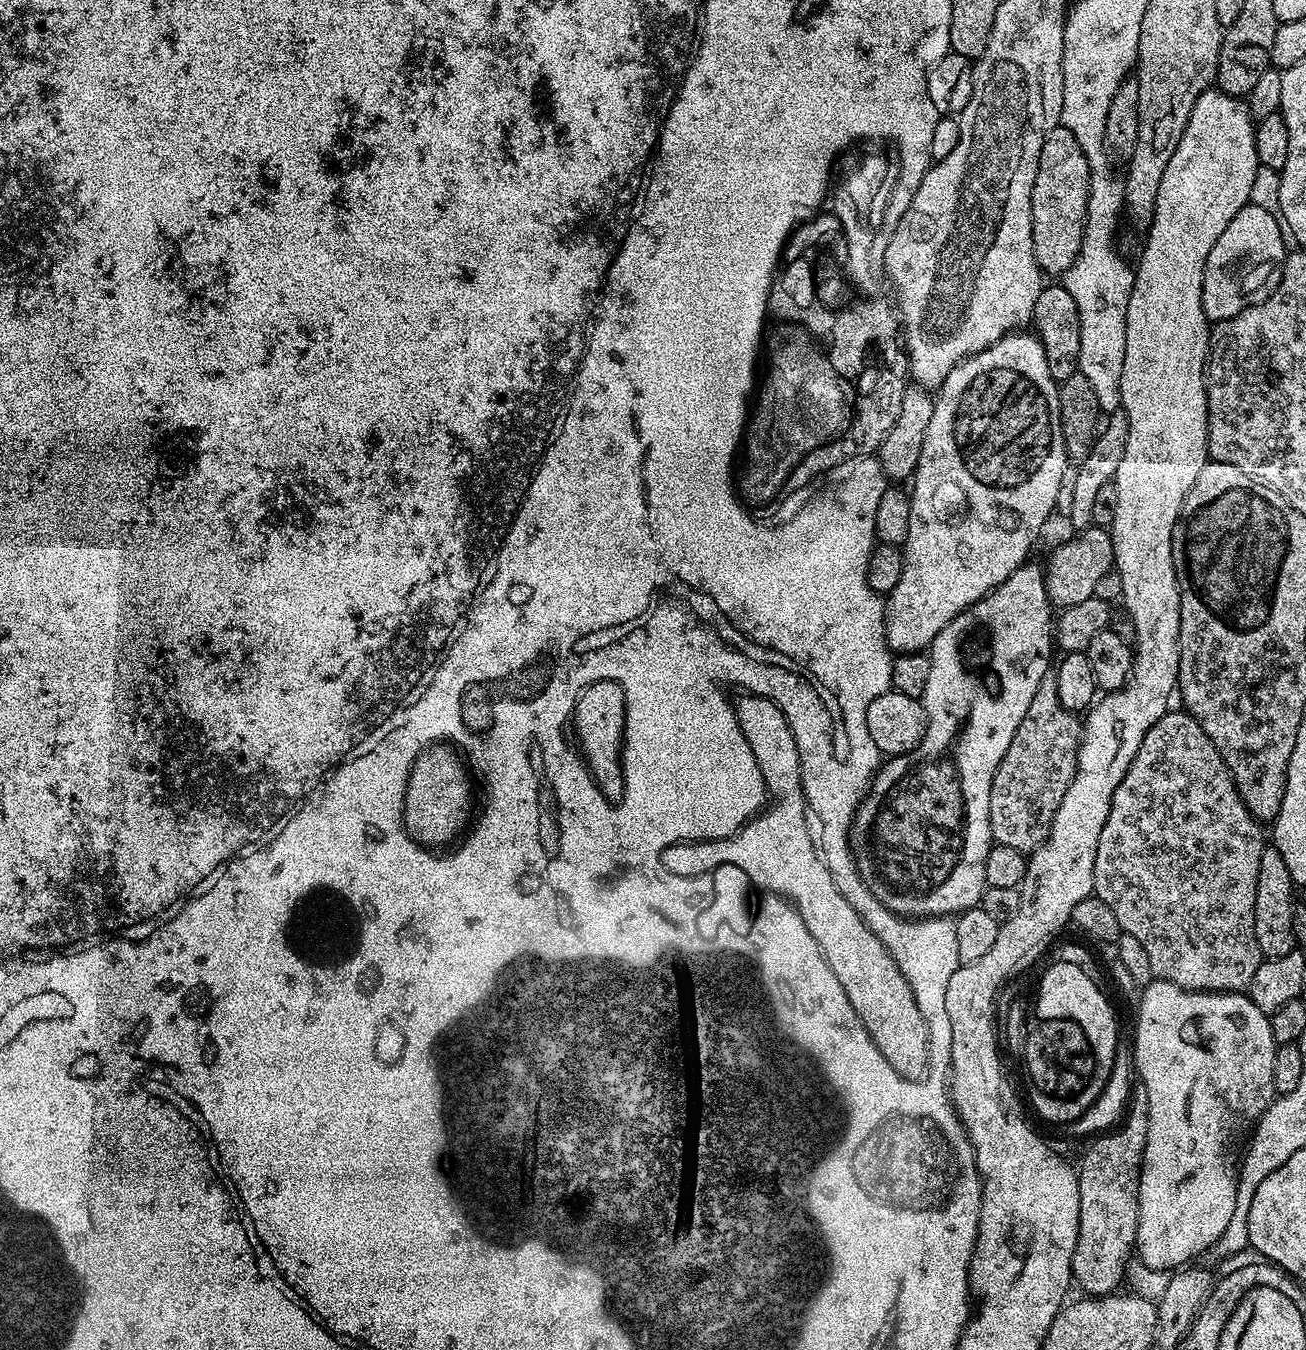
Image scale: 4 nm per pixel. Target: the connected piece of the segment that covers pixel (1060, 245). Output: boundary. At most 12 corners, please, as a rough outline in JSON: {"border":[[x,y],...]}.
{"border":[[1062,126],[1042,142],[1034,258],[1063,277],[1078,258],[1091,181]]}

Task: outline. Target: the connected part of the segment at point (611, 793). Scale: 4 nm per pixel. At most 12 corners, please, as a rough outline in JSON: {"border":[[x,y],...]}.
{"border":[[582,689],[570,721],[587,771],[624,795],[624,689]]}

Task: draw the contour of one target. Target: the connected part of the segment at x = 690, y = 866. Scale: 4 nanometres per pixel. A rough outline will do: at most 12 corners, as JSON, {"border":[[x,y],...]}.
{"border":[[765,696],[734,707],[776,796],[725,840],[669,844],[796,905],[874,1046],[924,1080],[914,990],[842,898],[808,829],[798,742]]}

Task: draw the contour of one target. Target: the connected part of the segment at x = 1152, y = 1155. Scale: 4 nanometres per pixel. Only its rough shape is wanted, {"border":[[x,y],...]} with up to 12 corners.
{"border":[[1153,979],[1139,1263],[1176,1270],[1236,1209],[1236,1135],[1277,1095],[1244,992]]}

